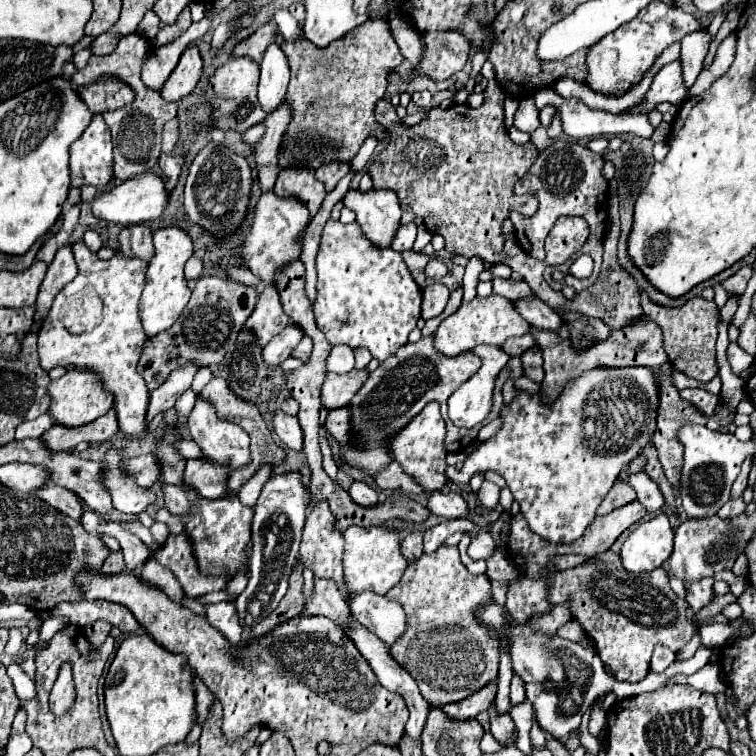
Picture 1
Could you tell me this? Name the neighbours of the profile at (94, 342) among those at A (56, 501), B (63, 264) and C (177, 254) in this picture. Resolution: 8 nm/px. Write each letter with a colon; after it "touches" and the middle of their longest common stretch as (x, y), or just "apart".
A: apart
B: touches (73, 253)
C: touches (139, 301)

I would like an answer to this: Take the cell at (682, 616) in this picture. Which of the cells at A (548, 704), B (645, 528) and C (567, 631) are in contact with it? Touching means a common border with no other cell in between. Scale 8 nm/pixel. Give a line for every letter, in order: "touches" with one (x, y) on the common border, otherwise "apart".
A: touches (628, 681)
B: touches (633, 571)
C: touches (580, 625)

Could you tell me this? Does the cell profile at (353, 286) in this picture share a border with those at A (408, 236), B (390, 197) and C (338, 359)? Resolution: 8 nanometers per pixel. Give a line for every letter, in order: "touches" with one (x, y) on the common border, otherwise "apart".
A: touches (395, 249)
B: touches (368, 238)
C: touches (344, 343)

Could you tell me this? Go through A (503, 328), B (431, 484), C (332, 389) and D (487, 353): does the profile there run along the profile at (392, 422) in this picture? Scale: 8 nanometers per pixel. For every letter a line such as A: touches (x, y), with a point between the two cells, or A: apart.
A: touches (444, 353)
B: touches (412, 418)
C: touches (359, 389)
D: touches (480, 359)

